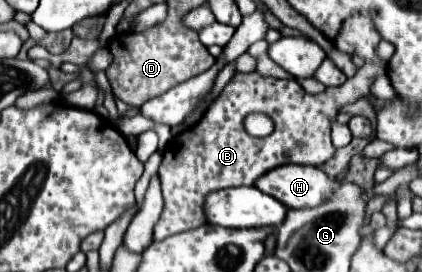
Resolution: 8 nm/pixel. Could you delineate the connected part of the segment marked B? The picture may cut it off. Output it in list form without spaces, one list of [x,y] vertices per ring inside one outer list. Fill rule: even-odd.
[[[364,64],[354,78],[346,80],[342,86],[328,88],[318,96],[308,94],[294,78],[262,78],[256,72],[236,74],[208,112],[194,126],[174,136],[166,146],[158,170],[164,210],[154,226],[152,242],[204,226],[208,222],[204,200],[210,192],[234,186],[254,186],[260,176],[284,164],[322,166],[328,162],[336,152],[330,140],[332,118],[344,104],[366,96],[372,80],[382,72],[386,72],[386,68],[378,64]],[[252,112],[264,112],[274,120],[276,128],[268,138],[254,138],[246,134],[242,122]]]

